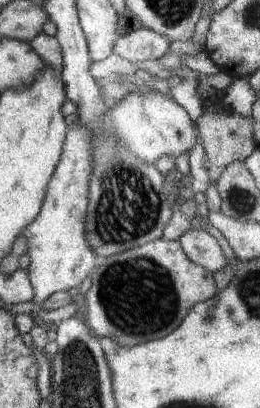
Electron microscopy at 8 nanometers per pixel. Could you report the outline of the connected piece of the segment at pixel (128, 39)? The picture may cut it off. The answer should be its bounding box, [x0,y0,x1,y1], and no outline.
[112,27,170,63]

